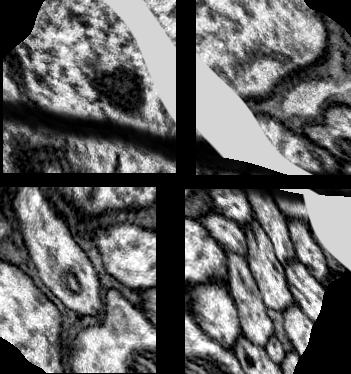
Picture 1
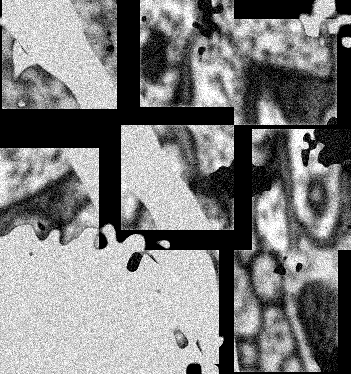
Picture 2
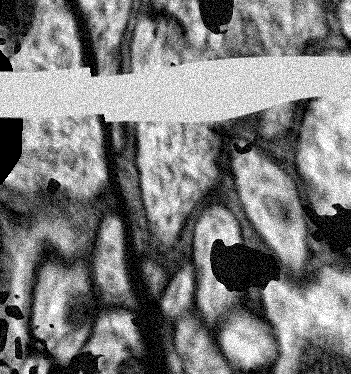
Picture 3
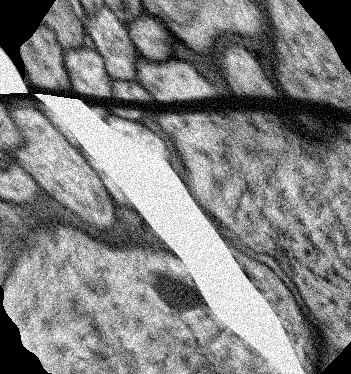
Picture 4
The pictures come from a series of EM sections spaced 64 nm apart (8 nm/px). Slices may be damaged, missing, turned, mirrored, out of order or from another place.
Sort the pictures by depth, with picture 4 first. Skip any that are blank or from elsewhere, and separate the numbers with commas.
4, 3, 1, 2

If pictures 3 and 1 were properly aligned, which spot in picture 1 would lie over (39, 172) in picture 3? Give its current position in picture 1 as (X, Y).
(292, 52)

